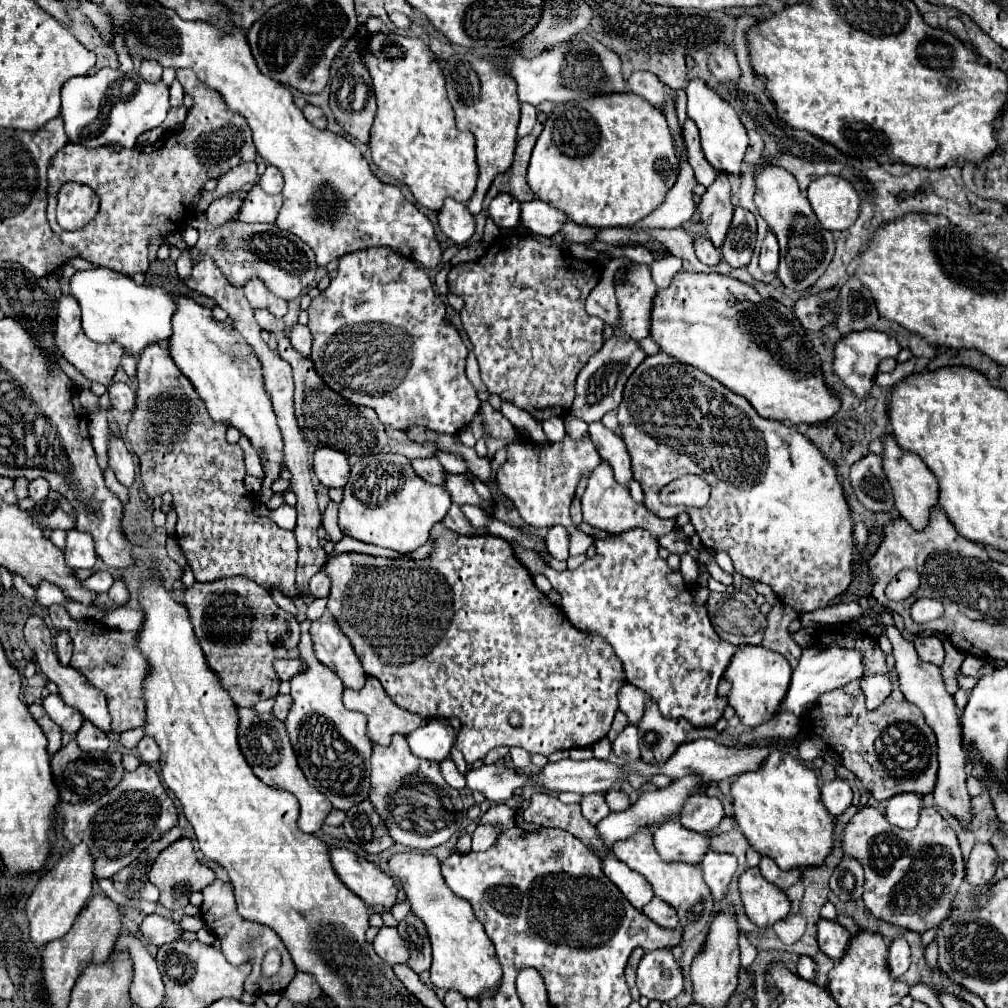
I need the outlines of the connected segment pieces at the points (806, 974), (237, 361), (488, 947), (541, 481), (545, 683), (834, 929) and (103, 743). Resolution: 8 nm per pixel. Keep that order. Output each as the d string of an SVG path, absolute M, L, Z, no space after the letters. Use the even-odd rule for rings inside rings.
M801 956L797 962L797 974L809 982L817 978L817 964L809 956Z
M181 294L173 296L173 302L177 306L171 318L173 334L167 340L167 350L173 362L193 382L213 420L239 428L255 448L265 450L267 478L263 484L271 486L283 466L281 434L271 400L261 384L261 364L257 356L253 356L253 350L245 344L243 336L231 328L229 322L217 322L209 308L199 306Z
M397 852L389 858L389 870L399 886L405 892L405 902L427 928L433 964L431 964L431 982L441 990L457 990L465 998L479 998L485 988L495 988L501 980L501 966L495 956L495 946L483 930L483 924L475 918L471 904L449 892L439 870L439 860L433 854L417 852Z
M489 402L481 404L479 416L483 424L483 438L507 440L505 444L507 460L499 466L497 484L501 492L513 500L521 518L533 528L551 528L555 524L569 528L571 526L569 508L575 498L575 488L579 480L591 474L601 460L591 440L588 438L573 440L566 434L561 442L549 442L539 446L533 444L527 436L519 434L515 426Z
M435 524L431 530L431 542L433 550L427 558L423 560L411 560L411 558L381 558L381 556L369 556L369 554L355 554L355 552L343 552L337 556L331 556L325 564L325 574L331 578L331 594L329 594L329 604L327 610L333 614L337 620L341 632L349 636L349 642L353 644L353 650L357 658L361 660L361 666L369 676L375 676L381 686L385 688L387 696L403 710L409 710L421 718L459 718L461 722L461 732L457 736L455 748L463 752L467 764L473 764L475 760L483 760L487 752L499 746L519 746L527 750L529 754L543 754L549 756L557 750L569 750L577 746L593 746L597 740L605 738L613 716L619 708L617 704L617 690L621 682L625 680L621 662L617 656L613 656L613 648L605 644L599 636L589 636L589 632L577 630L563 610L553 604L543 592L537 590L533 576L527 572L525 566L513 556L513 550L509 548L509 542L503 538L495 538L491 534L487 536L461 536L455 534L453 530L445 528L443 524ZM517 712L521 714L521 724L511 726L509 724L509 714Z
M819 920L817 922L817 944L823 954L829 958L839 960L841 952L845 952L845 944L849 942L849 930L833 920Z
M83 722L81 730L75 734L75 742L83 752L93 752L93 750L105 752L109 746L109 736L103 730L95 728L91 722Z

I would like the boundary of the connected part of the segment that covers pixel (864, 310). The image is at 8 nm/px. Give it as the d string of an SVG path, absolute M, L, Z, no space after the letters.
M849 276L841 286L839 296L839 320L837 328L841 334L859 332L859 330L881 330L889 336L895 336L901 348L909 348L911 352L937 352L929 348L925 340L917 340L913 334L905 332L899 324L893 324L877 314L877 304L873 302L873 294L869 288L865 290L863 282L857 276Z

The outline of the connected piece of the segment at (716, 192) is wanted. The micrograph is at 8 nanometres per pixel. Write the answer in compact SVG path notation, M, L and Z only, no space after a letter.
M719 172L717 180L707 188L699 202L701 220L709 230L711 242L721 248L725 234L729 230L733 218L733 204L731 204L731 184L725 172Z

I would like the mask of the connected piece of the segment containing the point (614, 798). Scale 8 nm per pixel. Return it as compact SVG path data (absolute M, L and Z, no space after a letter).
M609 790L605 794L605 800L611 808L611 812L619 812L619 810L625 810L629 806L629 800L627 800L627 794L621 792L621 790Z

